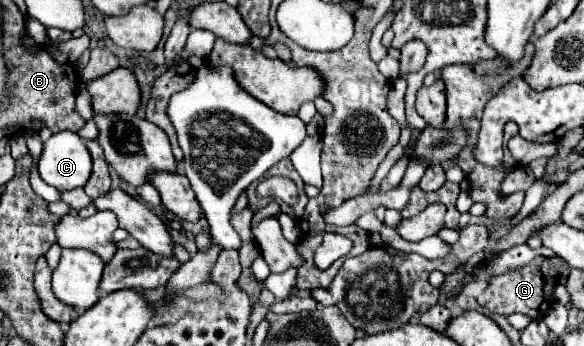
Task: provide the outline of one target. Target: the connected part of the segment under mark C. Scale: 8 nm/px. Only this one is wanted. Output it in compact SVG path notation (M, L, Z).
M58 132L44 142L38 162L42 180L60 192L84 186L90 178L92 158L76 132Z

